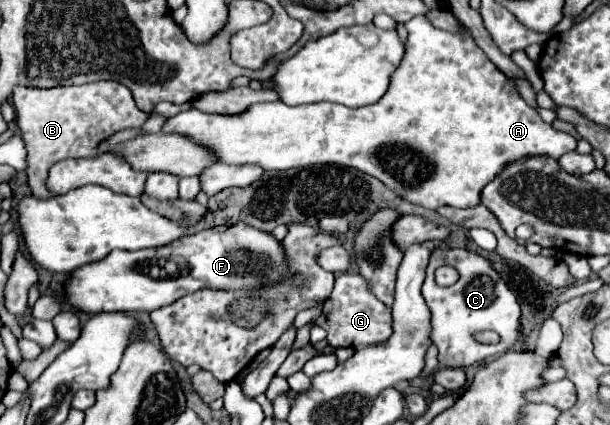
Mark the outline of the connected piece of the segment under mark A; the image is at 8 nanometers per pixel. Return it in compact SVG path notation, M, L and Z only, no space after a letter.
M414 16L406 22L406 30L406 56L398 72L394 72L390 92L386 92L378 104L356 110L336 102L306 106L286 106L284 102L254 104L254 108L242 112L242 116L214 116L192 108L168 118L162 132L188 134L198 140L198 144L212 148L218 160L226 164L250 162L262 164L266 170L306 168L312 164L352 166L378 178L400 198L430 210L440 206L478 206L482 188L498 178L510 162L528 156L550 156L558 160L562 154L576 150L576 138L546 124L538 112L524 102L516 86L484 56L484 50L466 28L462 28L462 32L448 32L432 26L426 16Z

